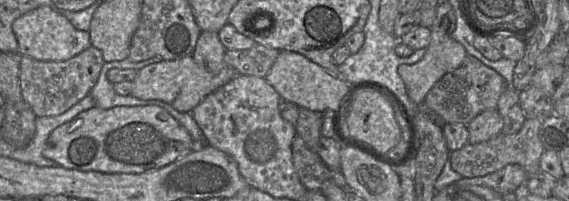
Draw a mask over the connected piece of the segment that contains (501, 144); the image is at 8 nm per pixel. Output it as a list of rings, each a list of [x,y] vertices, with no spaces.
[[[526,118],[522,128],[515,134],[503,134],[477,144],[467,143],[458,150],[451,151],[449,161],[454,171],[464,178],[482,177],[509,164],[522,166],[528,174],[528,178],[536,176],[540,170],[540,158],[544,152],[544,146],[539,138],[539,129],[542,121],[535,118]]]

